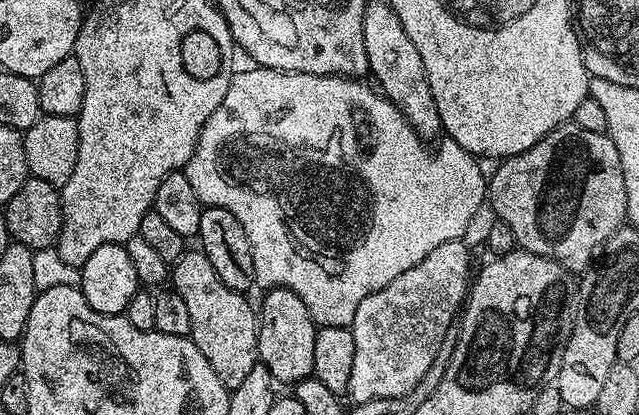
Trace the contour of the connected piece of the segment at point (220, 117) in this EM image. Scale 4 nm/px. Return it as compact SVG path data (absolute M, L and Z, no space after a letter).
M251 65L248 68L248 71L239 69L232 74L229 81L229 89L225 89L225 101L221 101L221 105L217 105L217 109L213 109L209 121L205 121L205 125L199 134L193 157L187 162L185 168L185 174L189 177L189 185L193 185L193 193L197 193L197 197L204 207L229 209L229 213L233 213L233 217L237 217L237 221L241 221L241 229L245 229L245 237L249 237L249 245L253 249L253 269L255 270L255 283L258 286L263 286L263 289L284 287L293 293L297 293L297 297L301 297L301 301L305 301L313 321L319 327L350 327L353 317L357 313L357 305L361 305L361 301L365 301L365 297L377 293L377 289L385 289L385 285L389 285L389 281L393 281L393 277L401 277L401 273L405 273L405 269L413 269L413 265L425 261L425 257L429 257L429 253L433 253L433 249L437 249L437 245L445 245L445 241L463 239L466 236L465 233L470 229L471 222L475 219L475 214L482 207L485 207L485 200L489 195L488 176L485 174L485 171L483 175L482 169L479 168L481 166L480 160L465 149L461 149L461 145L457 145L457 141L446 137L440 138L434 144L434 146L436 145L435 151L430 151L427 148L430 146L411 128L409 121L405 121L405 117L399 110L388 99L384 99L374 86L371 86L372 88L366 87L363 81L360 81L358 78L346 75L314 75L313 73L297 73L296 71L274 71L272 67L260 67L258 65Z

